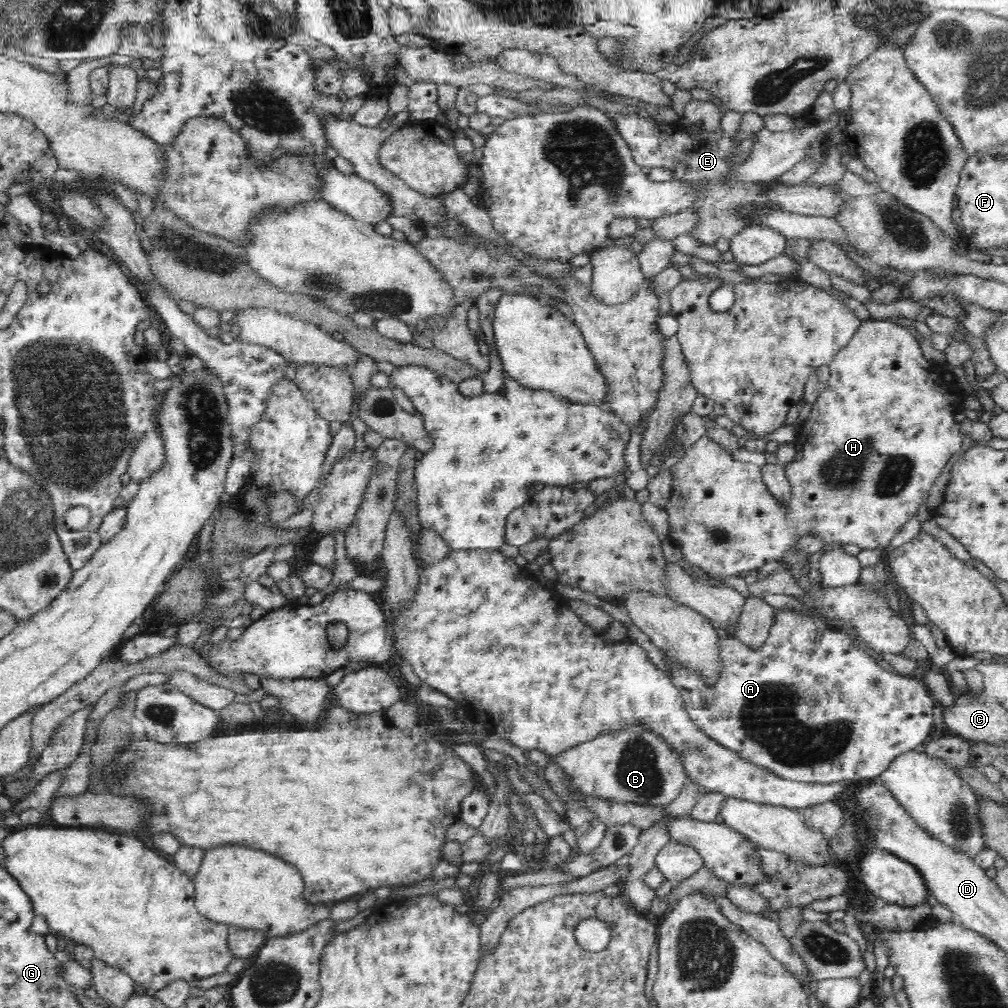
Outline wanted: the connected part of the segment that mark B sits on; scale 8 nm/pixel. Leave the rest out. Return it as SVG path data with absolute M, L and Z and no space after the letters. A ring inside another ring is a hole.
M640 721L598 734L598 738L578 743L554 757L556 757L556 763L571 778L571 783L578 794L608 804L652 806L653 808L666 806L680 794L688 780L680 751L674 749L670 742L662 737L662 734L658 734L652 727Z

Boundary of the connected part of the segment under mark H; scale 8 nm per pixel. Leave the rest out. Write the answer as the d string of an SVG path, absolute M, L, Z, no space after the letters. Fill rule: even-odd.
M871 318L864 320L862 326L858 328L858 332L842 350L835 354L832 362L829 362L828 365L831 377L827 382L826 390L823 390L822 394L812 403L810 418L801 424L802 430L800 429L800 434L798 434L800 444L804 444L803 458L800 461L795 460L785 469L793 493L790 503L784 504L784 506L776 503L776 499L772 497L766 483L762 480L761 467L750 462L734 460L733 454L726 447L714 442L708 435L704 435L694 442L686 450L686 454L680 458L680 462L676 462L670 468L672 492L670 502L663 506L668 514L668 521L670 521L669 538L681 548L682 562L700 578L705 580L718 578L723 581L724 578L738 576L740 572L746 572L746 570L758 570L770 561L780 560L781 554L786 552L790 545L804 534L816 534L826 539L826 544L855 544L862 549L889 547L891 540L902 526L911 519L916 519L920 505L925 502L924 499L928 498L932 484L942 474L943 468L949 464L951 456L961 451L963 434L960 432L954 414L964 410L963 402L966 397L964 390L960 383L947 379L946 363L943 365L924 358L919 342L906 327L888 320Z

